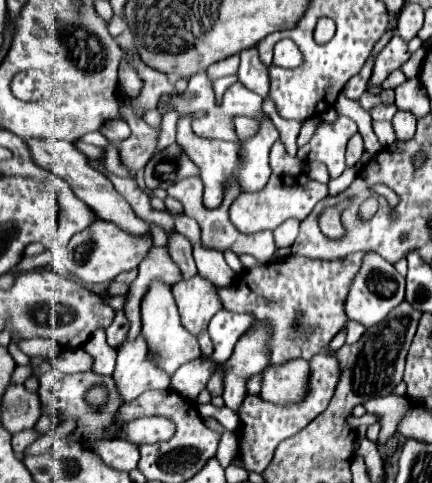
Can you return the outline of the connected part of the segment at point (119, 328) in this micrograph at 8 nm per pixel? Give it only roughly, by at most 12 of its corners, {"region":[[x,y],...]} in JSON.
{"region":[[118,312],[106,328],[108,344],[116,346],[124,340],[128,322]]}

